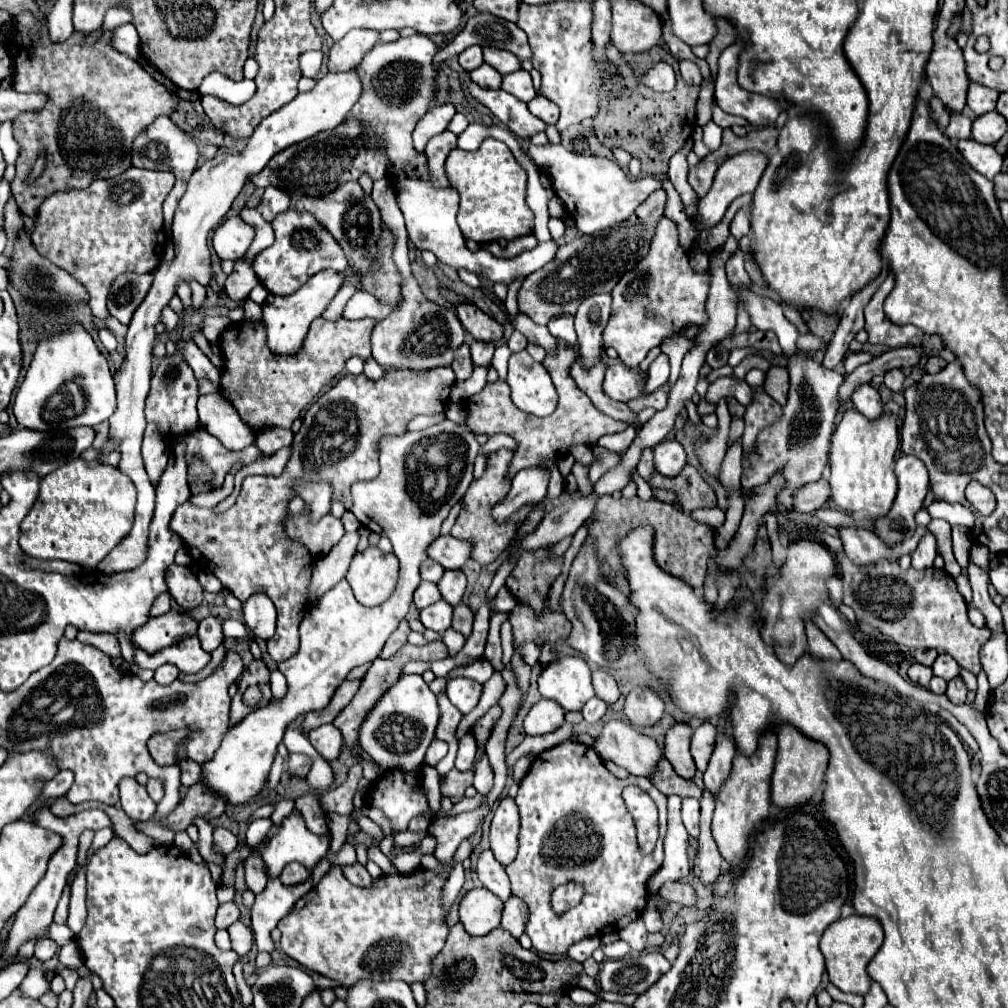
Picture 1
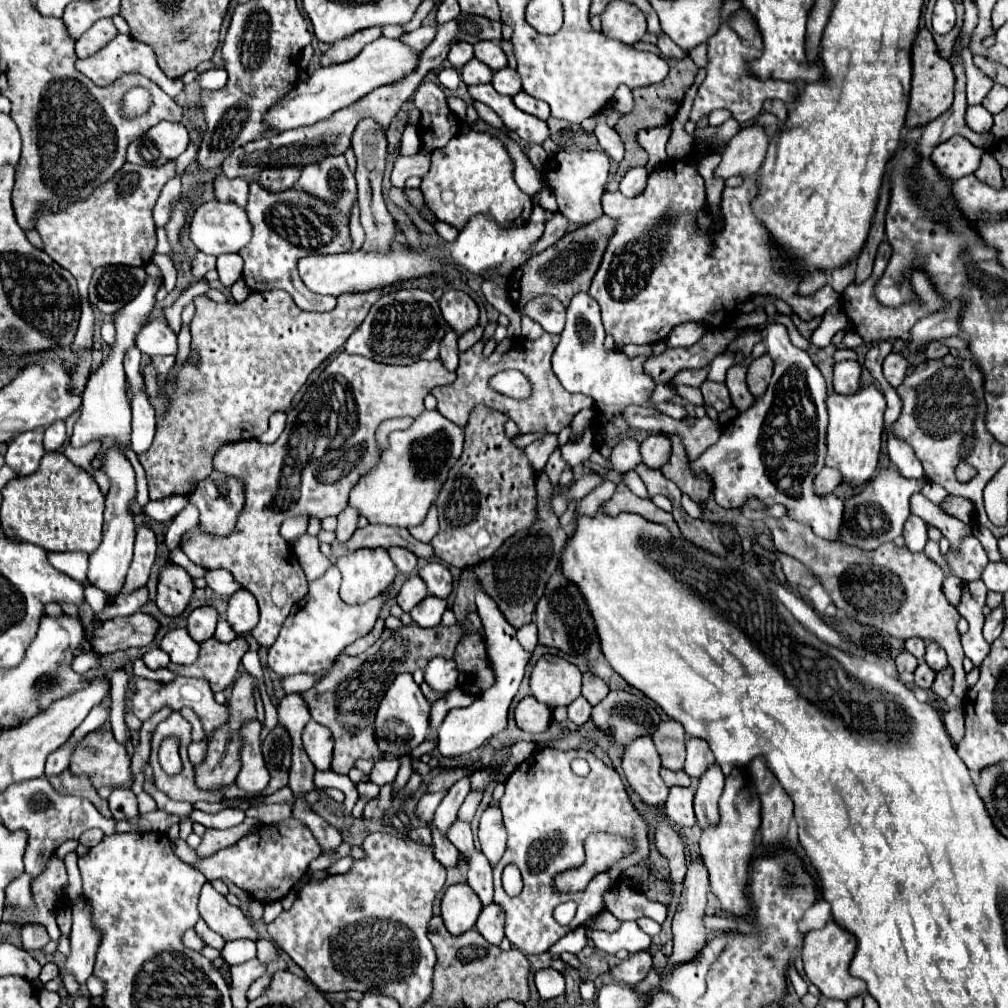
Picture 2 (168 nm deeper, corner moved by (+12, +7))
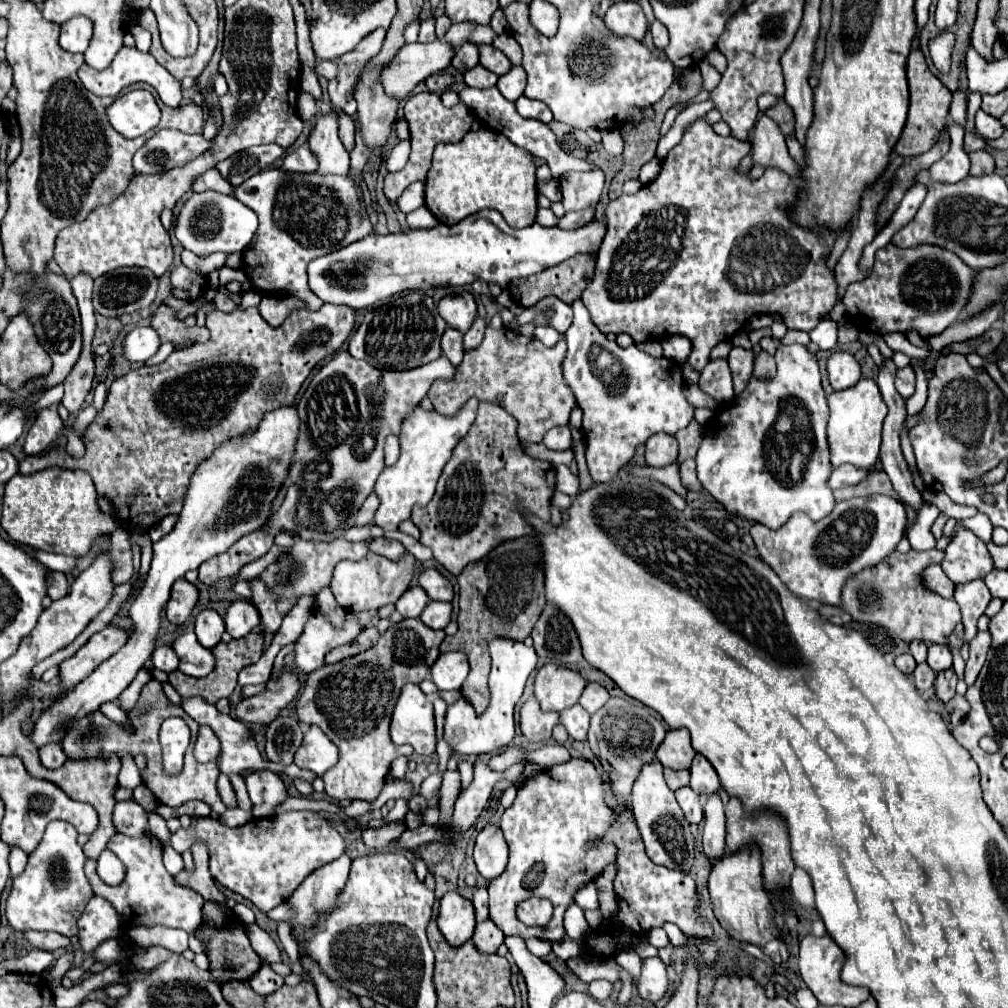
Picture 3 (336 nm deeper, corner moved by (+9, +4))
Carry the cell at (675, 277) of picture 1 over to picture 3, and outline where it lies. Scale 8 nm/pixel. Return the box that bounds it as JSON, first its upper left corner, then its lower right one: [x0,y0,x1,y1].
[580,117,836,371]

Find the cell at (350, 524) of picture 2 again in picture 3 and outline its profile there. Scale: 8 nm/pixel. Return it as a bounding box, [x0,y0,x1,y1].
[356,493,380,527]

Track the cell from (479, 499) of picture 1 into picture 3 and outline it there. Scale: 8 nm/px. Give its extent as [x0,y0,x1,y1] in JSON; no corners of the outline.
[412,403,556,575]

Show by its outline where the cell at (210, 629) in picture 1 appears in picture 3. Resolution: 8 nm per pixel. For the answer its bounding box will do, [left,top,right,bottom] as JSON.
[196,609,224,649]

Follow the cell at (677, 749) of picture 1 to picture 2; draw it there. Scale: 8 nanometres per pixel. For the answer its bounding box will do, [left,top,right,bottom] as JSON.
[653,720,685,772]

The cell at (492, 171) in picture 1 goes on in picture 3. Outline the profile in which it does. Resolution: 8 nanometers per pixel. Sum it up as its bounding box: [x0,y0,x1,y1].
[426,129,536,227]

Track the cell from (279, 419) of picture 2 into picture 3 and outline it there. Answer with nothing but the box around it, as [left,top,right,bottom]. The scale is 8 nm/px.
[30,405,300,747]

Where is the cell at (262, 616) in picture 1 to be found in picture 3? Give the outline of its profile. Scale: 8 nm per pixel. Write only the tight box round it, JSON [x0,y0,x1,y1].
[224,599,260,639]

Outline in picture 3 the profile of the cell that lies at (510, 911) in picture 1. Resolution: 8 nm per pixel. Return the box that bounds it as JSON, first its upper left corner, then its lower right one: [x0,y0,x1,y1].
[472,919,504,955]

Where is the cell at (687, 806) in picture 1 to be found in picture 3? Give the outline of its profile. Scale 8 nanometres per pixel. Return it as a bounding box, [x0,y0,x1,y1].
[676,787,704,825]

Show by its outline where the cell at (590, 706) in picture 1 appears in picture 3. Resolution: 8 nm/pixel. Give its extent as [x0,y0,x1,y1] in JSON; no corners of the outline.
[560,705,590,741]

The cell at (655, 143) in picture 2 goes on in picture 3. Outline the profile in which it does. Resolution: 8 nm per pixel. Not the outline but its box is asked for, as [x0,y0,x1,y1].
[660,103,686,135]

